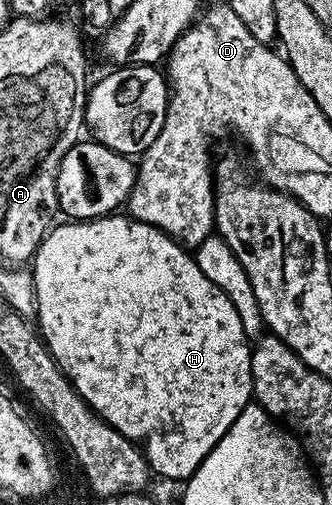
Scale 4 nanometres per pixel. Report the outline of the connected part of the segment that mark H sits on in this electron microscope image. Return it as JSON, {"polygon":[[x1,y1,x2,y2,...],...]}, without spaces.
{"polygon":[[112,213,103,216,101,219,89,219,86,221,63,221,60,227,52,226,44,235,42,243,40,243,38,249,35,250,33,256,33,274,35,276,35,310,37,312,37,330,44,343,47,344,47,351,51,356,55,358,55,364,63,368,63,374,71,380,71,384,75,387,75,392,85,400,91,406,92,411,99,416,100,419,104,419,110,427,117,429,125,436,126,439,132,441,140,441,139,439,147,439,147,447,145,446,145,454,147,461,152,472,155,471,163,479,180,479,180,481,186,481,191,478,191,474,195,472,201,465,201,461,205,461,205,457,210,453,212,449,217,445,217,441,221,441,221,437,225,437,225,433,229,429,229,425,233,425,233,421,237,421,237,417,241,413,241,409,245,409,247,404,252,402,253,392,251,390,251,348,252,344,249,342,249,338,245,334,241,325,241,317,237,315,237,311,232,305,229,297,209,281,208,277,205,277,201,269,198,268,196,260,193,258,192,252,188,248,184,247,182,243,174,240,171,236,164,233,164,231,158,231,153,225,148,223,142,223,139,219,132,219,123,213]]}

